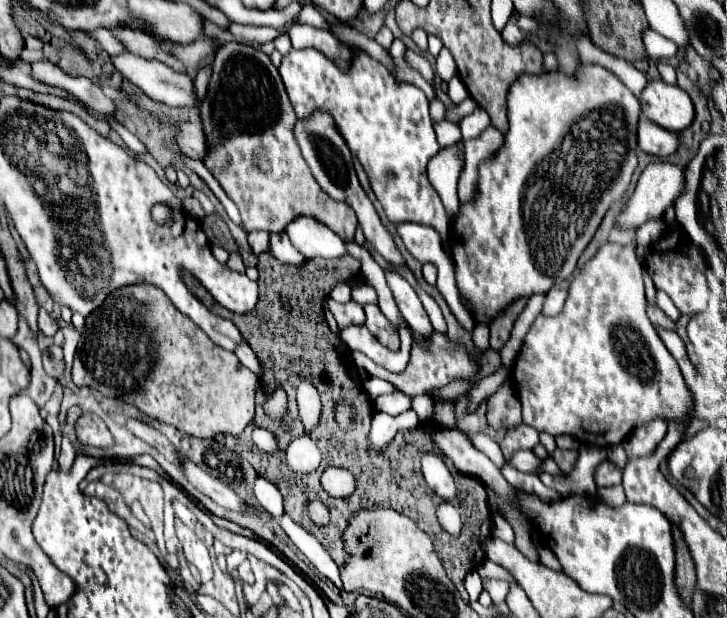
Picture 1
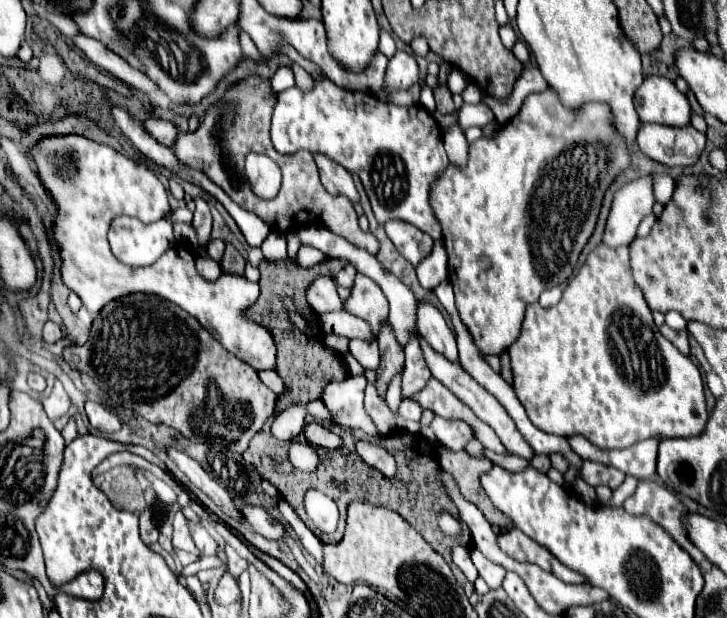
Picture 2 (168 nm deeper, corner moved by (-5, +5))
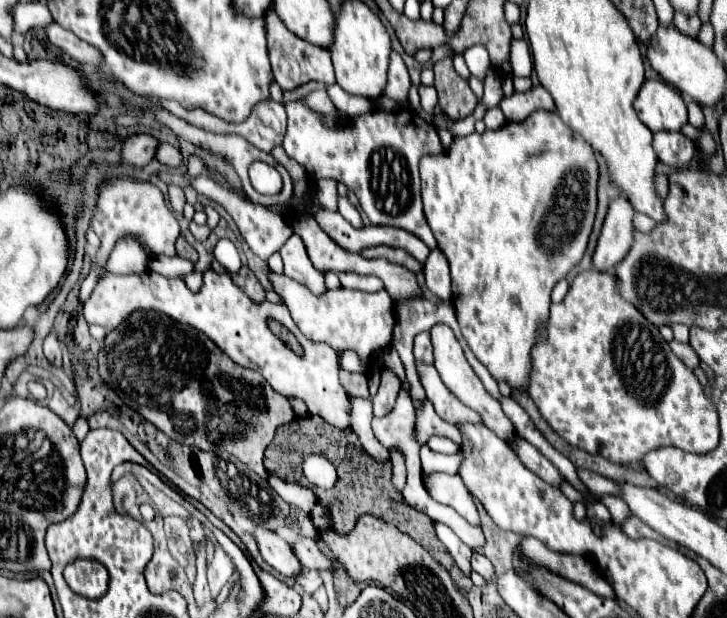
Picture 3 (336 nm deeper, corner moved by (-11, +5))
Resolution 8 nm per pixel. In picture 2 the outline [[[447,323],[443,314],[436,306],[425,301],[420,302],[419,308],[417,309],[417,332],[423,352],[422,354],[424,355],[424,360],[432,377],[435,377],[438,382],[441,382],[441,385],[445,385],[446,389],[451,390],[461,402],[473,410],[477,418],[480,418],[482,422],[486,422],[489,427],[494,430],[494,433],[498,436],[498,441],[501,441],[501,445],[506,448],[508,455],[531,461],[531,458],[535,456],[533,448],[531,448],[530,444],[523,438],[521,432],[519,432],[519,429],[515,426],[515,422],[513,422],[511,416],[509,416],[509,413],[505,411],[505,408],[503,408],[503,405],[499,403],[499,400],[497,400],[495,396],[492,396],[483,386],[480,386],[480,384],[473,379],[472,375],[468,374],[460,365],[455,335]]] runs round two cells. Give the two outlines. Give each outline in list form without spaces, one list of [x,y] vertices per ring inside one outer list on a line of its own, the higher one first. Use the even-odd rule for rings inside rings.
[[[420,302],[416,320],[418,337],[423,338],[434,353],[441,354],[453,363],[460,363],[455,335],[447,323],[436,306]]]
[[[423,338],[420,339],[420,346],[422,348],[422,354],[424,355],[424,360],[429,368],[432,377],[435,377],[438,382],[441,382],[441,385],[445,385],[446,389],[451,390],[461,402],[465,403],[469,409],[473,410],[475,416],[480,418],[482,422],[486,422],[491,429],[494,430],[494,433],[498,436],[498,441],[501,441],[501,445],[506,448],[506,453],[508,455],[513,455],[514,457],[521,457],[526,461],[531,461],[535,453],[530,444],[527,443],[525,438],[519,432],[515,422],[509,416],[509,413],[505,411],[503,405],[499,403],[499,400],[492,396],[483,386],[473,379],[472,375],[468,374],[466,370],[460,365],[460,363],[453,363],[450,360],[442,357],[441,354],[434,353],[433,349],[430,349],[426,345]]]

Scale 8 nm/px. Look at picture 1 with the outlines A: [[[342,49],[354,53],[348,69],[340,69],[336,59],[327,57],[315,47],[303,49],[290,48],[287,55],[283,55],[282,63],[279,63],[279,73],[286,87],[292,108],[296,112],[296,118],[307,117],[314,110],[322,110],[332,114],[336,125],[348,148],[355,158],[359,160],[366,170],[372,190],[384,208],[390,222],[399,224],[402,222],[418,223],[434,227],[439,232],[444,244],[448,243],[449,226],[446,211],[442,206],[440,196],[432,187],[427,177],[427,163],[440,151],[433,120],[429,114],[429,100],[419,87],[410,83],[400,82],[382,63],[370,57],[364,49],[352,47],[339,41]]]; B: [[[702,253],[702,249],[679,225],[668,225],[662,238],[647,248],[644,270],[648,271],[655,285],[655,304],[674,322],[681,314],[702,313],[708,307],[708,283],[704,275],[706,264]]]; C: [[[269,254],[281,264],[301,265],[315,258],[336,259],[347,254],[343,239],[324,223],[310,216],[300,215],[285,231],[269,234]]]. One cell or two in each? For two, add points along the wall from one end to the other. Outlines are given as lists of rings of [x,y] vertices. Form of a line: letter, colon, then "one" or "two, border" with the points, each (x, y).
A: one
B: two, border (655, 288), (660, 288), (666, 293), (680, 314)
C: two, border (284, 232), (287, 234), (291, 244), (306, 259)

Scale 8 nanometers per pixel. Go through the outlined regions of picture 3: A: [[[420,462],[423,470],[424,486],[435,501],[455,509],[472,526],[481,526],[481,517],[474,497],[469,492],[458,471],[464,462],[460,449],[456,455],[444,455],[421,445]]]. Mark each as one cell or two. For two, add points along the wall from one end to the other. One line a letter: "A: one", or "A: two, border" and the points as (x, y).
A: two, border (457, 473), (432, 471), (424, 474)

